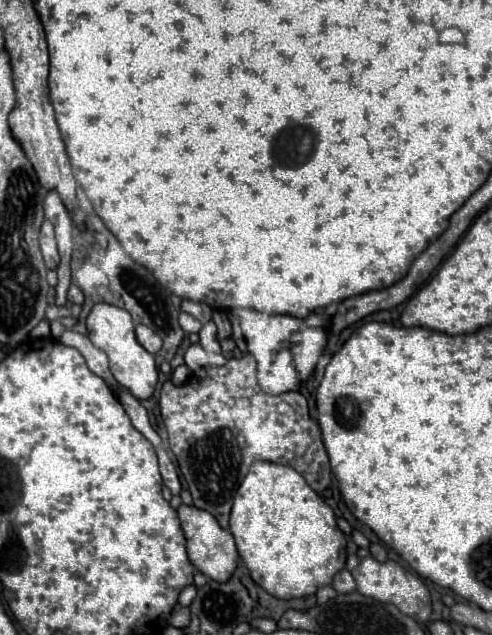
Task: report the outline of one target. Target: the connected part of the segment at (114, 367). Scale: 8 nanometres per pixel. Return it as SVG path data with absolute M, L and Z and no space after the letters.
M96 303L86 319L86 327L88 327L88 337L90 341L102 349L108 359L110 359L110 371L116 377L116 381L126 387L134 397L138 399L148 399L154 393L154 387L158 383L158 369L156 369L156 361L154 355L148 353L134 335L134 323L132 317L126 309L108 305L108 303Z

